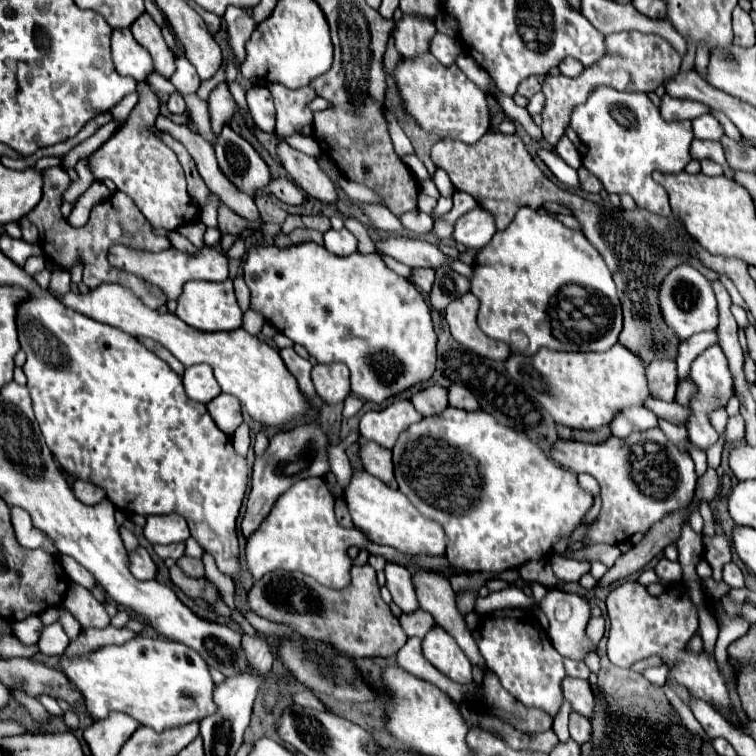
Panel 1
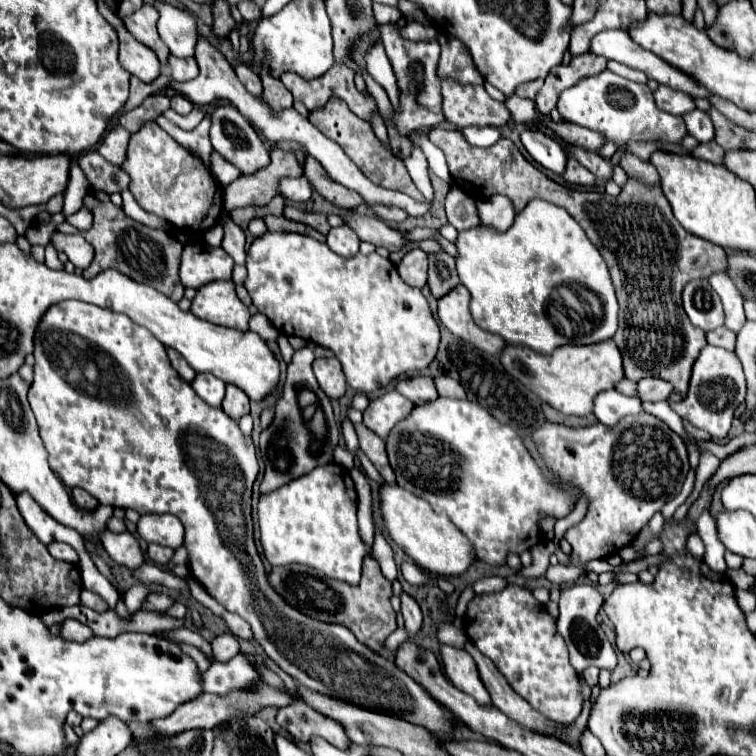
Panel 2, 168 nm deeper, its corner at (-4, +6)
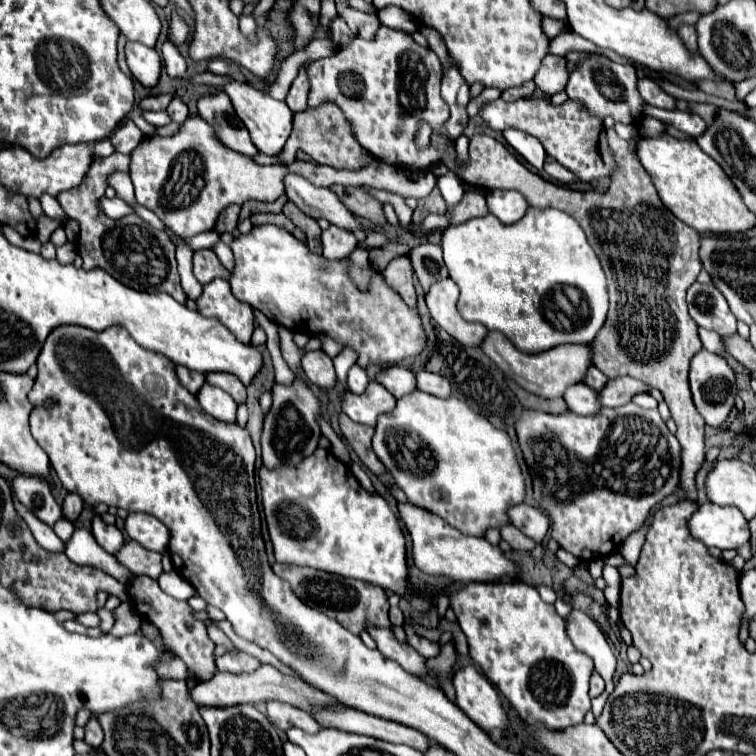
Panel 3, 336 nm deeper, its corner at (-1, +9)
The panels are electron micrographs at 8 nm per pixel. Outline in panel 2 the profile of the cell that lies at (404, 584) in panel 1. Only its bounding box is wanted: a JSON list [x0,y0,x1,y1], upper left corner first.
[400,591,422,635]

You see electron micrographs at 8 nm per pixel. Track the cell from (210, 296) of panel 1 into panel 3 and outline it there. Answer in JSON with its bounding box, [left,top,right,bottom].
[197,280,255,344]

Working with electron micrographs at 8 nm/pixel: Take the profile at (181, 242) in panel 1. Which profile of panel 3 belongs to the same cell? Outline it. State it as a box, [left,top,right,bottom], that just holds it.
[99,198,133,220]

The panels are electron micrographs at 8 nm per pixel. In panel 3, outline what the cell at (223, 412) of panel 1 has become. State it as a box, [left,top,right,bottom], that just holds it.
[205,372,245,404]

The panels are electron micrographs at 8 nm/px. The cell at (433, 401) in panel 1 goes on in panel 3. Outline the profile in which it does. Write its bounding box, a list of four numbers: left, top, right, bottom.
[375,366,415,398]

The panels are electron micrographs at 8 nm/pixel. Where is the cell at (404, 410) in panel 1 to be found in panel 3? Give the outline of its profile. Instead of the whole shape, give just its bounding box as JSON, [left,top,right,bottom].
[341,382,395,426]

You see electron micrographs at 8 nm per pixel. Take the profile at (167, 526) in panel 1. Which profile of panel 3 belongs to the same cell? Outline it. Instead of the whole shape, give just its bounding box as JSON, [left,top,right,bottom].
[125,512,169,552]

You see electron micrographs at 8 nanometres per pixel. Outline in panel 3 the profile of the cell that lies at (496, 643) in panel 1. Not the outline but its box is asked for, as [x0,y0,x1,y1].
[447,582,595,730]

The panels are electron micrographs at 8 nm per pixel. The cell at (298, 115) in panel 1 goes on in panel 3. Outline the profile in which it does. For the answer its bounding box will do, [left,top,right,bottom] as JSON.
[309,26,451,170]

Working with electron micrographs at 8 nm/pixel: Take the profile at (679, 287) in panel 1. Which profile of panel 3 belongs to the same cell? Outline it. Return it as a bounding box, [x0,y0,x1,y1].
[687,282,737,336]

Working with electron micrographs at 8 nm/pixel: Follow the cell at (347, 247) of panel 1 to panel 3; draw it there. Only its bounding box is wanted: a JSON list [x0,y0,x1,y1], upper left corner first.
[321,226,357,260]

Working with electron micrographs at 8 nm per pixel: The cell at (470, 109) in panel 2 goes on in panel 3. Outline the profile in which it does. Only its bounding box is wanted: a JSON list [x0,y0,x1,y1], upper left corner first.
[481,96,617,182]

